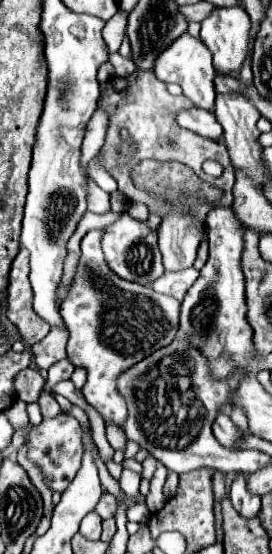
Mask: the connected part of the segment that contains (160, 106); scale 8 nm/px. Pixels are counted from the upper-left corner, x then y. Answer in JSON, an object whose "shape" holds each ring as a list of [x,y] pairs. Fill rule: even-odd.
{"shape":[[[135,70],[133,74],[125,76],[125,78],[113,78],[111,82],[105,84],[105,98],[103,98],[103,108],[109,114],[109,130],[107,130],[107,140],[103,146],[103,164],[105,168],[109,168],[109,172],[113,174],[113,178],[119,184],[119,192],[129,200],[129,202],[143,202],[149,206],[149,212],[157,212],[161,218],[168,212],[167,204],[159,204],[155,202],[153,194],[147,194],[143,190],[137,190],[129,178],[129,164],[123,166],[115,160],[115,152],[121,144],[121,136],[119,136],[119,128],[127,128],[129,130],[129,140],[135,146],[135,150],[139,152],[139,160],[145,158],[153,158],[157,162],[181,162],[187,164],[199,178],[203,178],[205,182],[211,182],[215,186],[219,186],[225,196],[223,200],[219,200],[221,206],[231,206],[233,204],[233,184],[235,184],[235,170],[231,166],[229,154],[227,154],[227,146],[223,142],[213,142],[209,138],[203,138],[191,130],[183,130],[177,122],[175,116],[181,110],[187,108],[195,108],[195,104],[185,98],[185,96],[171,96],[165,88],[165,82],[161,82],[159,78],[155,78],[155,74],[151,70]],[[205,160],[217,160],[223,166],[223,174],[219,178],[207,176],[201,168],[201,164]]]}

